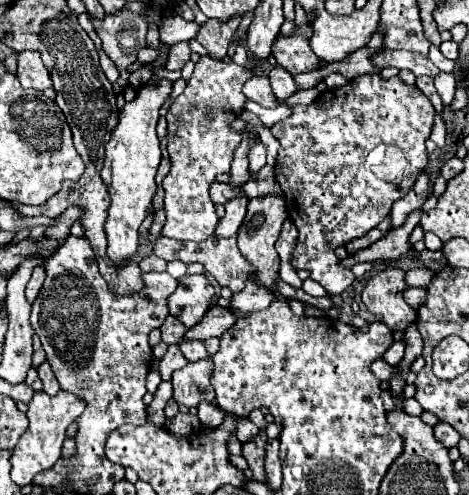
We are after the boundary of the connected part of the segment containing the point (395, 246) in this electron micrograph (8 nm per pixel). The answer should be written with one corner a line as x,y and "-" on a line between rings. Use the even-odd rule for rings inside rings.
416,210
414,214
410,214
406,224
402,224
402,228
390,230
384,238
380,238
372,246
364,248
362,252
356,252
354,256
349,256
340,263
344,267
351,268
354,262
376,262
376,260
396,262
396,260
400,260
400,256
404,256
412,248
410,234
418,222
420,222
420,212

